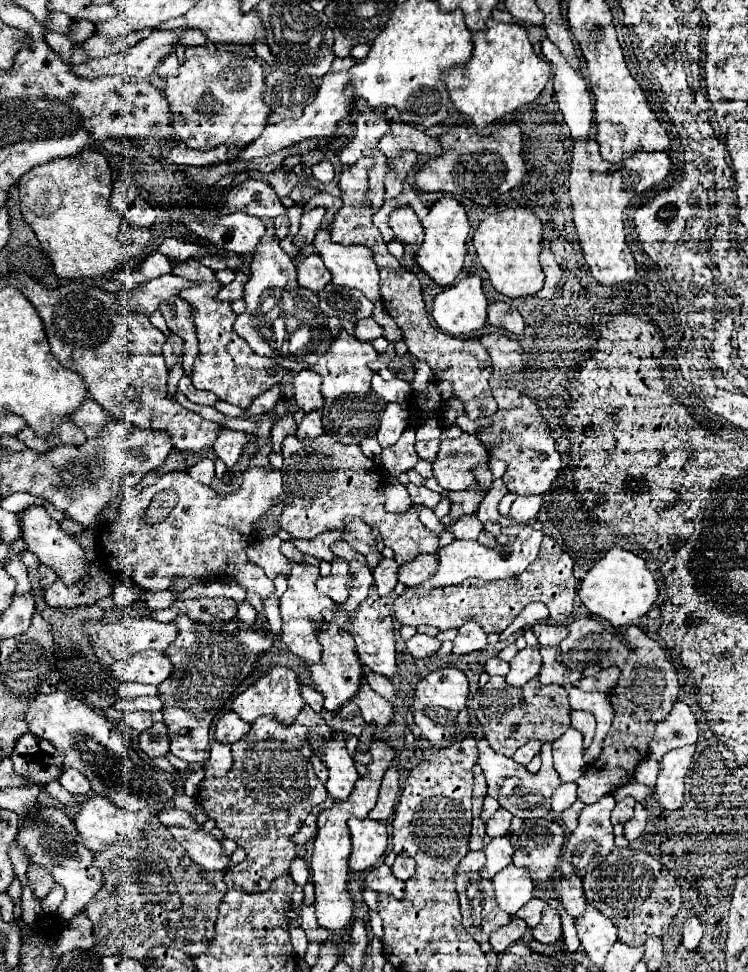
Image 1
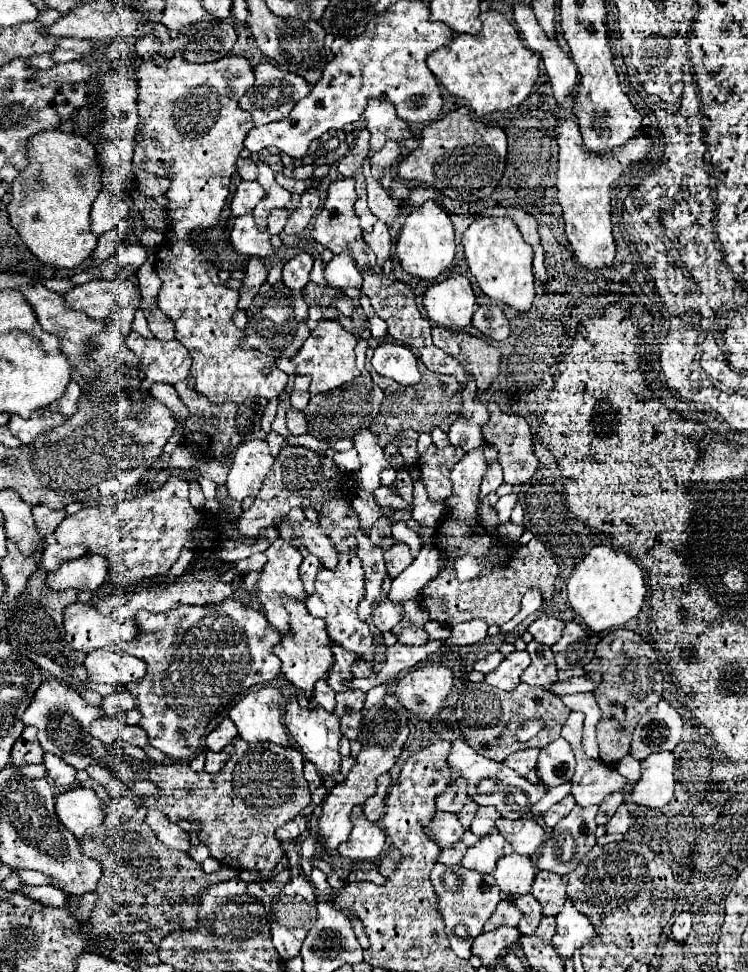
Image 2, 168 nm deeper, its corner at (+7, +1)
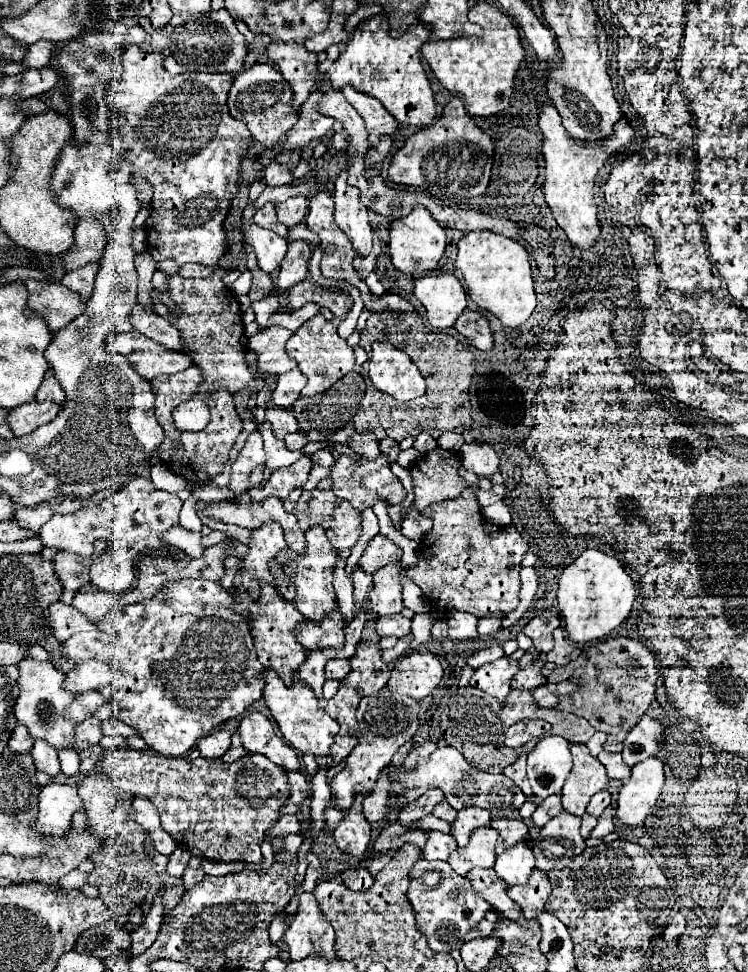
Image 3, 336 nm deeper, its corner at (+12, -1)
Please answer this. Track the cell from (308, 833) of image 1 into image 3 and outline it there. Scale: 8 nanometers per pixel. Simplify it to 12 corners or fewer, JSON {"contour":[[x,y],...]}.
{"contour":[[282,815],[268,837],[298,833],[300,823],[294,815]]}

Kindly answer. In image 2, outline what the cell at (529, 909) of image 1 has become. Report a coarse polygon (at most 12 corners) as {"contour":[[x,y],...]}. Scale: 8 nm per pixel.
{"contour":[[499,903],[483,931],[517,927],[521,915],[511,903]]}

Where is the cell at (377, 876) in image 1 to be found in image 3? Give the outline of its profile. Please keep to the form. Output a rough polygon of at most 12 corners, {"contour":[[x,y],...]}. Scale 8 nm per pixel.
{"contour":[[346,869],[344,883],[350,889],[366,889],[374,883],[368,869]]}

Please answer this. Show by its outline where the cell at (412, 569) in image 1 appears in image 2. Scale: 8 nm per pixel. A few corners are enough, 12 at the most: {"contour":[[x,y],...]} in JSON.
{"contour":[[393,543],[385,551],[387,573],[395,579],[411,565],[409,547]]}

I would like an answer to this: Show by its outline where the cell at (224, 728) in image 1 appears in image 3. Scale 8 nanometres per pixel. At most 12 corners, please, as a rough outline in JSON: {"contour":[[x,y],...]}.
{"contour":[[218,729],[198,743],[200,755],[220,759],[230,747],[226,729]]}

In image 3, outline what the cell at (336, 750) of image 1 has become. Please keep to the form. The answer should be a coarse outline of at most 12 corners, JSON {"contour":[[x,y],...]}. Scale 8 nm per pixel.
{"contour":[[266,673],[264,701],[298,753],[328,755],[338,723],[294,675]]}

